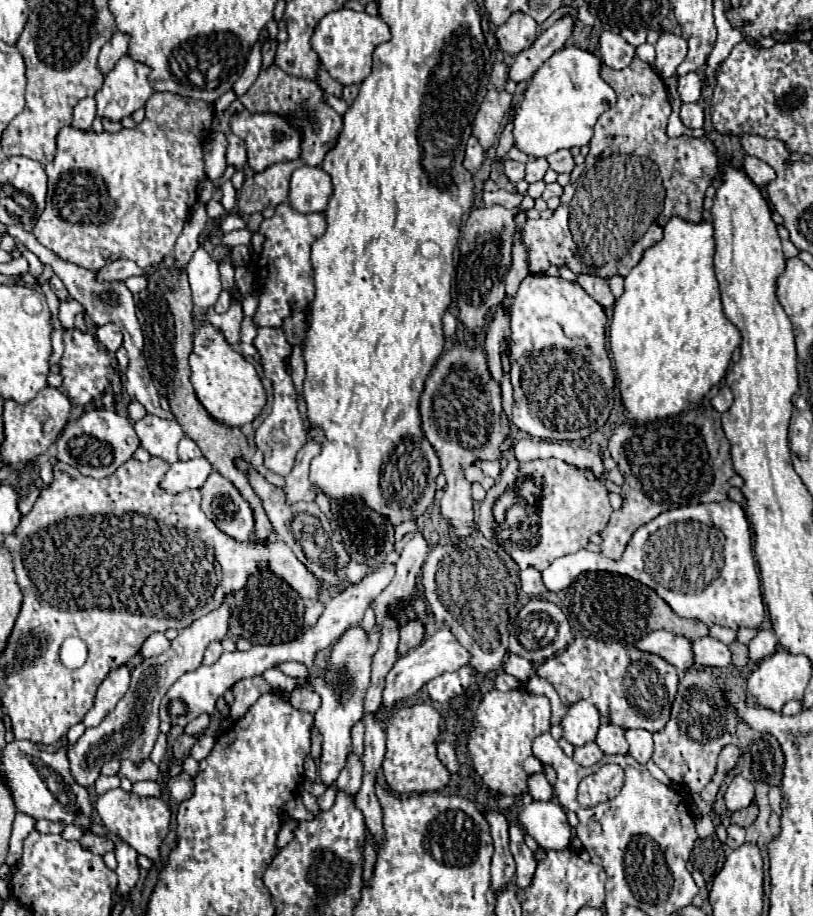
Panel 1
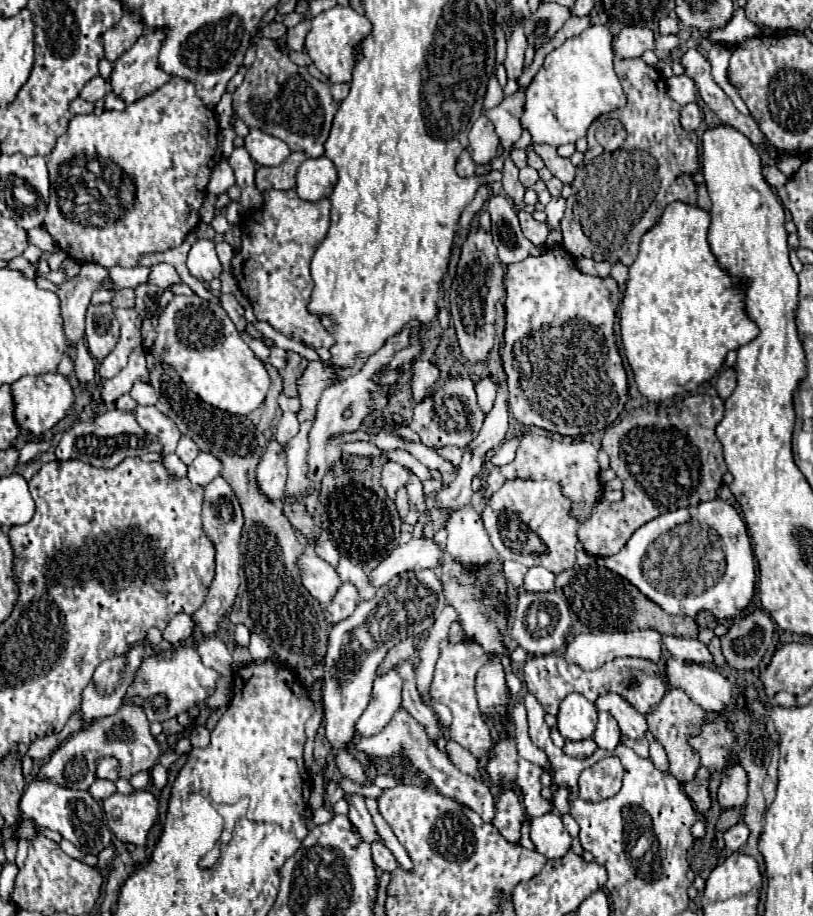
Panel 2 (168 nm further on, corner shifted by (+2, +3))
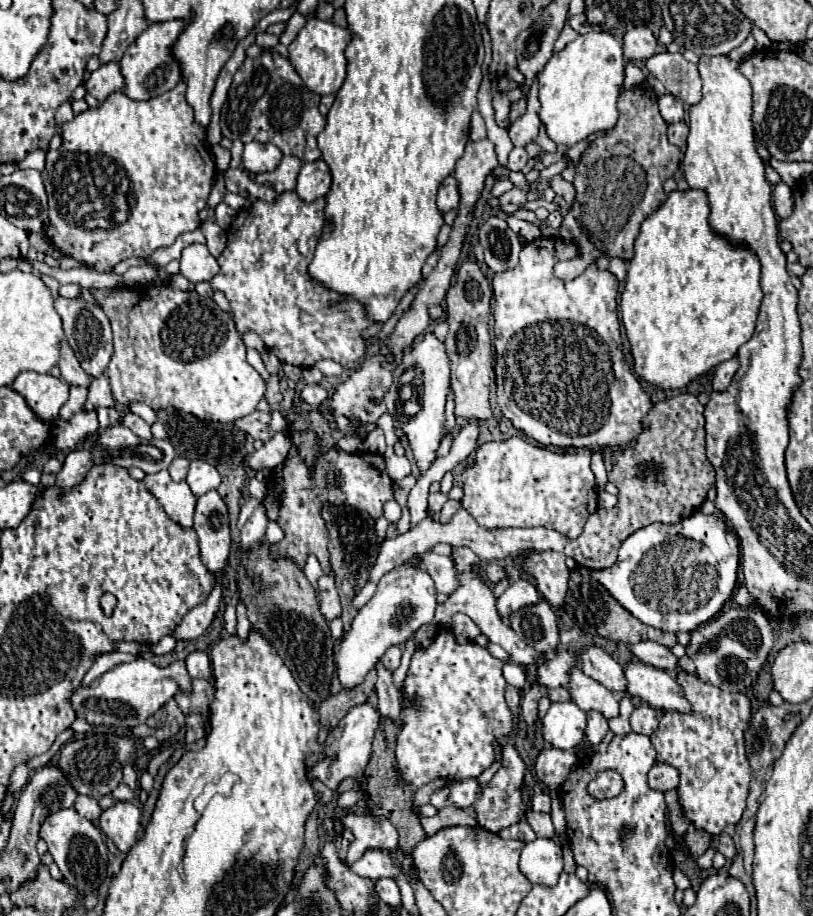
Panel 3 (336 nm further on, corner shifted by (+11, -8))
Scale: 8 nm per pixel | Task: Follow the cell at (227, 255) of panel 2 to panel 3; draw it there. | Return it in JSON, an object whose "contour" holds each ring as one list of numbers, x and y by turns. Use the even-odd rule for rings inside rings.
{"contour":[[204,221,200,229,202,229,204,237,206,237,206,245,208,245,210,253,214,257,218,257,226,247,226,231,222,227,218,227,214,221]]}

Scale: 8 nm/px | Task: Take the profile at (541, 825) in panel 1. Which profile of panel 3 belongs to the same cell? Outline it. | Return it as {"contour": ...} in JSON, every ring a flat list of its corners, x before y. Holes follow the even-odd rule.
{"contour":[[552,839,526,843,520,855,520,871,534,885,554,887,562,873,562,849]]}

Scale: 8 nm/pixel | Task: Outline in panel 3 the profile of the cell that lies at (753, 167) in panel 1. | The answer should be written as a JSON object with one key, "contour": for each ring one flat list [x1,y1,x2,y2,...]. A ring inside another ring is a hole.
{"contour":[[778,183,774,185,774,193,772,193,772,201,774,201,774,211,780,219,786,219,788,215,792,215,792,207,794,207,794,201,792,201,792,191,786,183]]}

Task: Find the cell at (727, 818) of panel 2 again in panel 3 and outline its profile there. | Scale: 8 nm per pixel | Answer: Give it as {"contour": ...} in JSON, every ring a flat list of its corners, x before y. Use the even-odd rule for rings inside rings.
{"contour":[[692,831,692,833,686,833,682,837,682,843,686,845,686,849,690,851,690,855,696,859,700,855,704,855,704,851,710,847,712,843,712,837,704,831]]}

